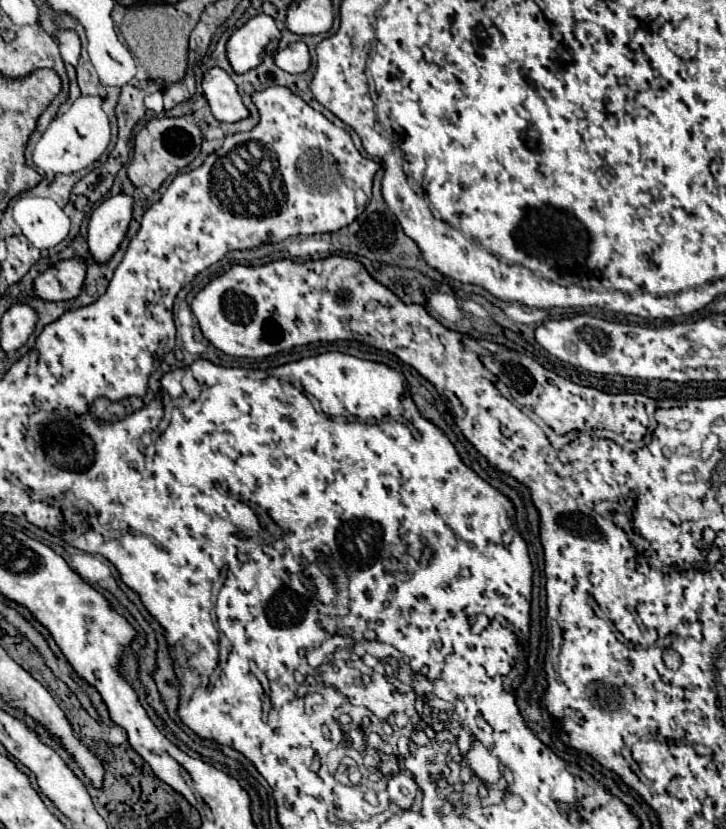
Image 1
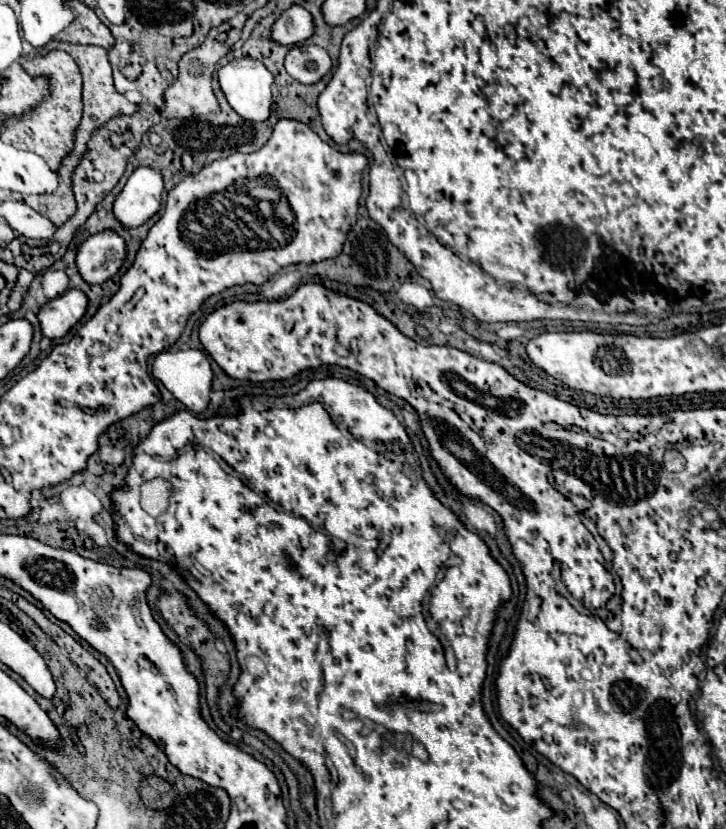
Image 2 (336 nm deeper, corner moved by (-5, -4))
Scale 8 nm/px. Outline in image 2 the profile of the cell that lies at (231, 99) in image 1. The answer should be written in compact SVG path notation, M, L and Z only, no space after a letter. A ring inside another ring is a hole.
M242 57L242 59L232 59L218 71L218 81L220 87L230 103L230 107L244 119L250 121L266 121L270 117L270 105L272 105L272 85L274 85L274 75L260 63L258 59L252 57Z

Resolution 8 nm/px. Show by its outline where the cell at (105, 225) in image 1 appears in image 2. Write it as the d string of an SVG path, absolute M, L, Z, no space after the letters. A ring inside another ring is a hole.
M136 167L114 201L114 217L124 227L138 227L148 221L162 203L164 181L152 167Z

